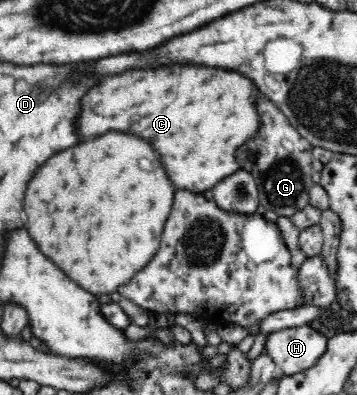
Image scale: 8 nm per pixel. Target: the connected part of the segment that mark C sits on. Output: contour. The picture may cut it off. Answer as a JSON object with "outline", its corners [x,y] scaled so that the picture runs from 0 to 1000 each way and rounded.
{"outline":[[[487,162],[434,177],[364,177],[286,200],[280,215],[263,215],[246,241],[235,241],[218,286],[224,316],[213,311],[218,347],[224,357],[246,357],[303,332],[387,342],[443,382],[448,413],[499,478],[569,491],[667,428],[655,403],[661,377],[706,352],[706,342],[728,322],[711,230],[717,225],[706,220],[706,205],[655,180],[527,170],[521,162]]]}

